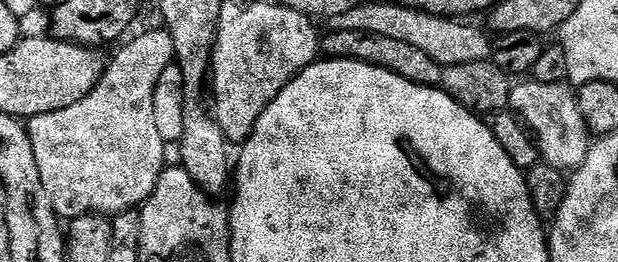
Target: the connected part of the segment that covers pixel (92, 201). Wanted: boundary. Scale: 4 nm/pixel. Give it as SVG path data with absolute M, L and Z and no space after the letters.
M166 28L151 29L148 33L139 33L115 58L110 58L109 64L103 70L102 79L95 84L95 90L85 99L73 103L73 107L64 107L52 113L37 115L26 122L27 134L33 143L33 155L37 157L37 171L41 173L41 183L45 186L45 195L49 195L49 203L53 203L53 211L60 219L70 219L80 217L86 213L98 213L100 215L114 215L116 213L125 213L135 211L142 206L144 201L150 199L153 191L157 187L157 179L164 171L167 157L168 146L161 139L161 131L157 131L157 122L153 115L153 95L157 83L161 79L161 71L169 67L175 60L175 47L173 39Z

